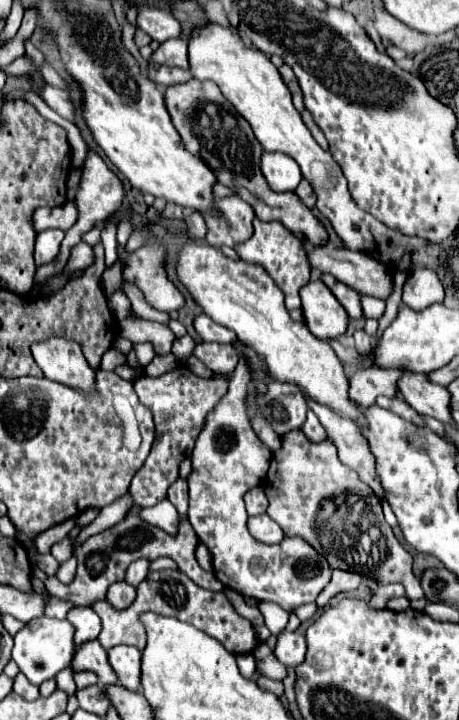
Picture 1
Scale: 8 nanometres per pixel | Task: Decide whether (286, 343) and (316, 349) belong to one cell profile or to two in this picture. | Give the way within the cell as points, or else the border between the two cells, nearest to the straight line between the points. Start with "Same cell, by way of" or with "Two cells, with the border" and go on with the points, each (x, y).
Same cell, by way of (301, 345)

